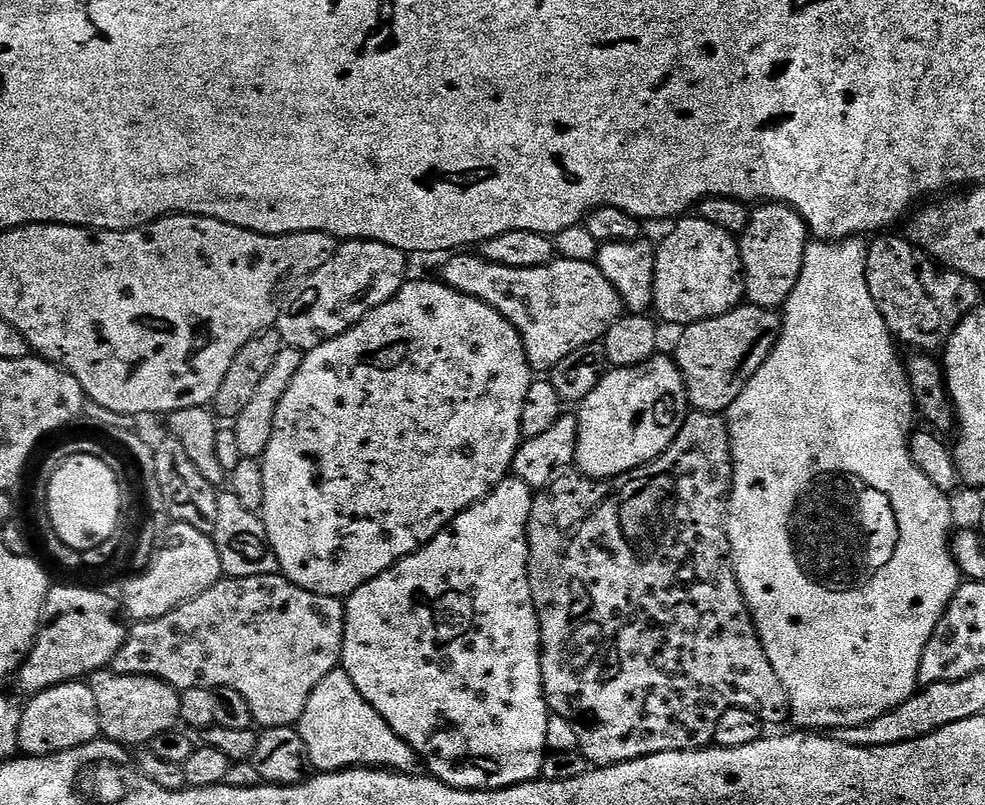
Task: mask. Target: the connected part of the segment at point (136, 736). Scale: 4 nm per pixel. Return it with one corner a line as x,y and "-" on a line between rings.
96,674
91,677
90,687
96,699
103,739
114,744
151,745
148,744
151,740
166,735
180,720
180,693
158,680
138,676

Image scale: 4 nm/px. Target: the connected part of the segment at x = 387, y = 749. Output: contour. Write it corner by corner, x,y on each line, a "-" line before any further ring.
343,670
326,674
314,689
298,731
302,742
306,742
309,765
315,771
317,768
320,772
336,772
339,768
358,764
380,764
376,766
404,774
418,764
418,757
410,745
365,702

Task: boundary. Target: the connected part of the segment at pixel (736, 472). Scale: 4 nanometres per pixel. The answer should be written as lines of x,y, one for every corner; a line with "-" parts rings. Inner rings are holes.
848,238
848,239
852,239
852,240
844,240
844,241
842,241
842,242
841,242
841,244
816,244
816,242
812,242
812,243
809,243
809,245
808,245
808,248
807,248
807,249
806,249
806,250
805,250
805,252
804,252
804,269
803,269
803,270
802,270
802,274
801,274
801,275
800,275
800,281
798,281
798,283
797,283
797,284
796,284
796,289
794,289
794,290
793,290
793,292
792,292
792,293
791,293
791,294
790,294
790,298
789,298
789,299
788,299
788,300
787,300
787,302
786,302
786,303
784,303
784,307
783,307
783,309
782,309
782,323
781,323
781,325
780,325
780,334
779,334
779,337
778,337
778,339
777,339
777,341
776,341
776,345
775,345
775,346
774,346
774,350
773,350
773,351
772,351
772,355
771,355
771,356
769,356
769,358
768,358
768,361
766,361
766,363
765,363
765,364
763,364
763,366
761,366
761,367
760,367
760,369
758,369
758,371
757,371
757,372
756,372
756,373
755,373
755,374
754,374
754,378
753,378
753,379
752,379
752,380
751,380
751,381
750,381
750,383
748,383
748,384
747,384
747,385
746,385
746,387
745,387
745,388
744,388
744,389
743,389
743,390
742,390
742,394
741,394
741,395
740,395
740,397
739,397
739,398
738,398
738,399
737,399
737,400
736,400
736,401
735,401
735,402
734,402
734,403
732,403
732,407
731,407
731,409
730,409
730,417
731,417
731,416
732,416
732,424
731,424
731,423
729,423
729,424
728,424
728,425
727,425
727,429
728,429
728,439
729,439
729,440
731,440
731,441
732,441
732,491
731,491
731,493
730,493
730,499
729,499
729,501
728,501
728,503
727,503
727,505
726,505
726,527
727,527
727,530
728,530
728,545
729,545
729,546
731,546
731,547
732,547
732,567
733,567
733,568
735,568
735,569
736,569
736,577
737,577
737,578
738,578
738,582
739,582
739,583
740,583
740,589
741,589
741,590
742,590
742,594
743,594
743,595
744,595
744,601
745,601
745,602
746,602
746,603
747,603
747,604
748,604
748,611
749,611
749,612
751,612
751,614
752,614
752,621
753,621
753,622
755,622
755,623
756,623
756,633
758,633
758,634
759,634
759,635
760,635
760,645
761,645
761,646
763,646
763,647
764,647
764,653
765,653
765,654
766,654
766,658
767,658
767,659
768,659
768,661
769,661
769,662
770,662
770,666
774,666
774,674
778,674
778,678
779,678
779,679
780,679
780,681
781,681
781,682
782,682
782,686
783,686
783,687
784,687
784,689
785,689
785,690
786,690
786,694
787,694
787,695
788,695
788,702
789,702
789,705
791,705
791,707
792,707
792,708
793,708
793,709
794,709
794,720
797,720
797,722
798,722
798,723
800,723
800,724
797,724
797,725
800,725
800,726
808,726
808,725
804,725
804,724
815,724
815,726
816,726
816,727
818,727
818,728
815,728
815,729
818,729
818,730
828,730
828,729
824,729
824,728
860,728
860,727
862,727
862,726
863,726
863,724
872,724
872,723
874,723
874,722
875,722
875,720
880,720
880,719
882,719
882,721
883,721
883,720
884,720
884,719
885,719
885,717
887,717
887,716
888,716
888,715
889,715
889,713
892,713
892,711
894,711
894,710
895,710
895,709
896,709
896,708
897,708
897,707
898,707
898,706
902,706
902,705
903,705
903,704
905,704
905,702
907,702
907,700
909,700
909,699
910,699
910,698
911,698
911,696
915,696
915,695
916,695
916,693
917,693
917,691
918,691
918,685
919,685
919,684
920,684
920,663
921,663
921,662
922,662
922,654
923,654
923,653
924,653
924,651
925,651
925,650
926,650
926,648
927,648
927,646
928,646
928,643
929,643
929,642
930,642
930,638
931,638
931,637
932,637
932,635
933,635
933,634
935,634
935,632
936,632
936,628
937,628
937,626
938,626
938,625
940,625
940,623
942,623
942,621
943,621
943,619
944,619
944,613
945,613
945,612
947,612
947,610
948,610
948,607
950,607
950,606
951,606
951,605
952,605
952,600
953,600
953,598
954,598
954,597
956,597
956,592
957,592
957,590
959,590
959,589
960,589
960,588
961,588
961,587
962,587
962,577
961,577
961,574
960,574
960,568
959,568
959,567
958,567
958,566
957,566
957,565
956,565
956,559
955,559
955,558
954,558
954,557
953,557
953,556
952,556
952,545
951,545
951,543
950,543
950,537
951,537
951,536
952,536
952,535
953,535
953,532
954,532
954,527
953,527
953,528
952,528
952,504
951,504
951,502
950,502
950,501
948,501
948,500
951,500
951,499
949,499
949,497
948,497
948,496
947,496
947,495
946,495
946,493
944,493
944,492
943,492
943,491
942,491
942,490
938,490
938,486
934,486
934,482
930,482
930,478
926,478
926,474
922,474
922,470
918,470
918,466
914,466
914,462
913,462
913,461
912,461
912,449
911,449
911,447
910,447
910,437
911,437
911,436
912,436
912,435
913,435
913,432
914,432
914,427
913,427
913,428
912,428
912,419
913,419
913,420
914,420
914,421
915,421
915,420
916,420
916,419
917,419
917,416
918,416
918,413
917,413
917,410
916,410
916,401
915,401
915,400
913,400
913,398
912,398
912,387
911,387
911,385
910,385
910,384
909,384
909,383
908,383
908,378
907,378
907,375
906,375
906,368
905,368
905,365
904,365
904,364
903,364
903,363
902,363
902,360
901,360
901,364
900,364
900,360
899,360
899,358
898,358
898,357
896,357
896,348
897,348
897,345
896,345
896,344
895,344
895,343
894,343
894,341
893,341
893,338
892,338
892,336
891,336
891,335
890,335
890,333
888,333
888,327
887,327
887,326
886,326
886,322
885,322
885,321
884,321
884,319
883,319
883,318
882,318
882,314
878,314
878,306
874,306
874,298
870,298
870,286
869,286
869,285
868,285
868,283
867,283
867,282
866,282
866,262
867,262
867,260
868,260
868,248
867,248
867,247
866,247
866,244
863,244
863,242
862,242
862,241
860,241
860,238

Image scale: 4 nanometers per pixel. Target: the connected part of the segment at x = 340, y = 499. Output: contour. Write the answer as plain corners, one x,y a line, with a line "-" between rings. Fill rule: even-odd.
416,280
406,282
400,288
400,293
393,300
387,302
369,312
355,328
348,329
343,336
329,338
323,342
317,343
316,347
311,349
301,359
300,368
296,371
296,377
290,382
290,386
286,390
286,394
280,399
279,406
276,407
276,417
274,418
274,426
272,427
272,437
268,443
267,450
264,451
262,457
262,490
264,491
264,501
260,507
262,519
264,521
264,529
268,535
270,546
274,550
274,554
280,563
280,572
285,580
289,580
291,584
297,584
302,590
313,592
316,596
331,596
333,598
347,598
352,593
357,592
364,584
370,583
375,576
381,576
387,572
389,568
393,568
400,561
405,560
407,556
412,556
419,552
425,544
429,544
438,533
451,524
455,516
465,512
466,509
474,504
486,499
493,490
495,490
501,482
512,472
512,460
519,453
522,443
520,434
520,423
522,422
522,406
526,402
526,394
532,388
534,383
534,369
528,363
528,355
524,349
522,338
518,334
518,330
506,318
502,318
493,310
477,300
463,296
460,292
453,291
446,284
437,282
431,284
428,280

